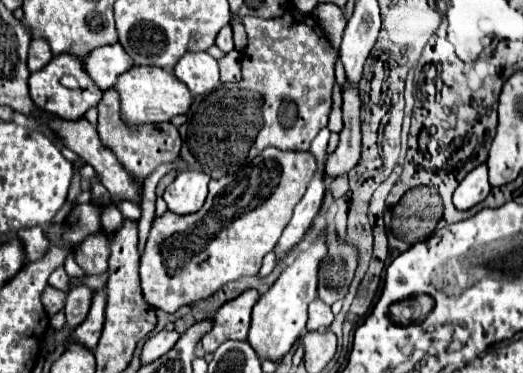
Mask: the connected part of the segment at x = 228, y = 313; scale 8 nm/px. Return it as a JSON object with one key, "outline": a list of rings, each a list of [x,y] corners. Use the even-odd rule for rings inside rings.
{"outline":[[[246,290],[238,298],[226,302],[214,314],[214,328],[202,338],[206,352],[214,352],[226,340],[246,340],[250,328],[250,312],[258,300],[256,290]]]}

